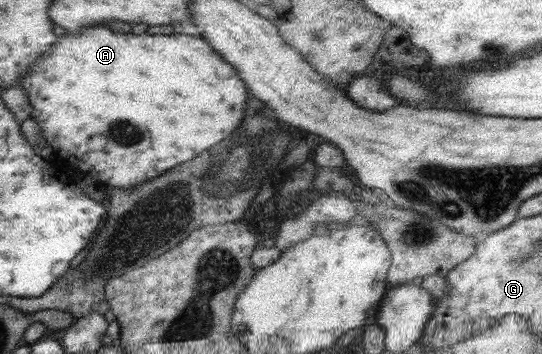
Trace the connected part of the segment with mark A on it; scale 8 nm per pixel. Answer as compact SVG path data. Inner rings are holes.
M89 28L81 32L81 36L63 36L53 46L51 54L46 54L43 60L34 62L33 70L29 70L27 76L22 76L20 86L27 93L27 98L32 107L29 117L38 122L47 144L52 148L53 155L67 160L71 166L75 166L80 175L89 175L95 184L105 184L116 188L131 188L151 178L163 174L166 170L183 164L197 154L209 150L211 146L227 140L237 126L241 124L247 108L248 96L250 96L245 83L240 79L237 71L225 62L201 37L184 35L183 33L170 34L169 36L133 36L133 34L113 34L106 28ZM93 134L101 134L107 138L107 146L101 152L93 152L87 148L87 138Z

